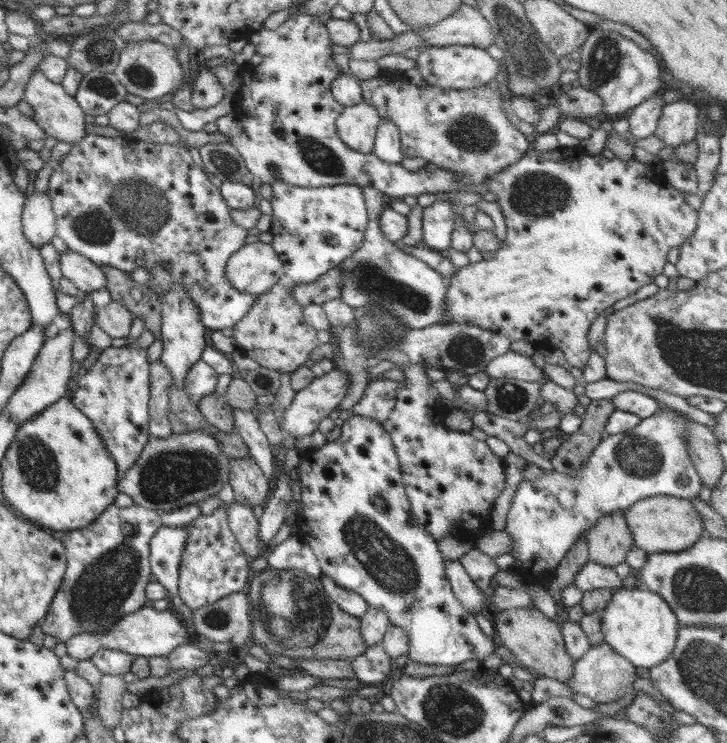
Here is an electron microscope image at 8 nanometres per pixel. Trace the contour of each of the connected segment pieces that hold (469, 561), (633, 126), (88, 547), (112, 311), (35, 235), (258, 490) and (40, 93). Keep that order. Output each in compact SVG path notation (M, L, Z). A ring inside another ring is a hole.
M474 548L468 551L458 562L462 564L462 568L478 588L486 591L489 584L494 581L494 576L499 572L495 559Z
M661 91L650 96L648 100L644 100L642 104L632 108L632 112L628 114L629 130L634 138L648 138L655 134L662 107L665 106L662 95Z
M113 503L100 514L100 517L88 524L88 527L66 532L65 536L60 538L67 556L66 571L50 610L41 621L40 627L45 634L55 637L62 643L80 634L100 634L116 624L124 615L144 607L147 599L145 589L151 577L149 543L162 526L161 518L154 510L138 505L118 508ZM126 523L130 524L136 533L130 538L122 534L122 524Z
M110 302L104 307L95 307L95 324L108 336L126 338L132 331L135 318L120 302Z
M33 191L25 197L22 226L24 236L38 250L43 244L50 243L56 232L57 216L48 193Z
M252 457L230 459L229 471L228 483L233 488L235 502L250 509L265 504L272 492L270 480Z
M38 70L30 75L30 80L26 82L23 100L34 110L33 119L44 132L44 140L48 136L56 138L58 141L68 142L72 146L78 144L86 135L85 122L82 110L72 96L64 91L64 88L51 80Z

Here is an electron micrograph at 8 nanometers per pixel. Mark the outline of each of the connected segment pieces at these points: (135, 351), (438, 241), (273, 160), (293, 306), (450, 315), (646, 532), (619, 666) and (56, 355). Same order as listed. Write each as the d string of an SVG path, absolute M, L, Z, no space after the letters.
M136 345L108 347L98 356L96 363L86 371L86 375L78 378L78 389L71 401L80 409L94 425L96 434L103 440L106 450L115 460L119 474L125 473L135 465L135 460L143 453L151 434L149 431L149 362L147 349L139 349Z
M437 199L422 209L422 232L424 244L441 252L451 247L451 234L457 214L448 201Z
M299 14L287 17L286 22L280 24L276 30L258 30L250 39L256 53L262 56L258 66L252 66L252 76L264 80L264 84L244 84L240 87L240 98L236 98L238 112L236 116L242 123L250 144L254 148L254 164L252 170L247 170L253 177L260 178L262 183L271 184L275 180L282 180L288 184L308 187L323 187L324 185L351 184L363 189L366 185L377 191L402 198L404 196L419 196L439 192L459 192L455 181L454 171L439 167L423 167L420 171L410 172L398 164L386 164L373 153L360 154L352 150L337 135L335 122L344 110L342 104L334 99L331 92L332 82L341 74L339 67L332 60L331 50L333 42L328 36L325 22L320 22L319 16Z
M283 279L268 292L259 294L248 314L233 325L233 336L241 353L258 362L260 366L288 374L309 364L313 359L312 352L320 345L317 330L305 321L302 306L290 294L294 285L294 281Z
M580 144L545 151L530 148L516 164L488 177L485 188L496 196L502 209L506 239L492 259L457 268L447 280L447 318L442 323L472 323L503 334L511 342L550 342L579 369L588 364L591 349L587 336L594 319L645 284L652 284L663 273L670 248L679 247L697 227L697 211L666 180L661 165L646 166L635 157L622 162L590 156Z
M658 495L638 500L622 512L634 540L634 546L647 554L654 552L681 552L692 547L705 535L702 518L690 500L677 496Z
M603 643L591 646L584 656L575 661L573 677L564 683L574 693L584 694L600 704L608 704L608 702L618 701L626 694L630 694L636 678L636 667L620 653L614 652L608 644Z
M73 325L61 330L54 338L47 338L41 346L38 356L34 359L32 368L28 371L24 382L19 386L4 410L11 416L17 426L28 420L31 416L41 413L44 408L55 403L59 398L67 394L67 384L72 379L72 344L74 342Z

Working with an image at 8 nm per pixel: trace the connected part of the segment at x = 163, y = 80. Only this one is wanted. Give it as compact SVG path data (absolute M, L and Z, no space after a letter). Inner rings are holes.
M152 41L126 44L119 55L113 74L128 93L146 101L153 101L166 94L171 94L179 87L183 78L182 68L176 58L175 50Z

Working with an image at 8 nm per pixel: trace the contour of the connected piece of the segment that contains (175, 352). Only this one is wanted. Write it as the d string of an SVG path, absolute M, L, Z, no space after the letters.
M176 283L163 294L160 300L162 306L162 355L160 360L171 372L175 386L182 387L185 390L185 376L189 368L192 368L192 365L201 359L203 350L209 343L209 338L204 336L206 334L206 327L202 324L198 308L190 300L187 288L183 284Z

